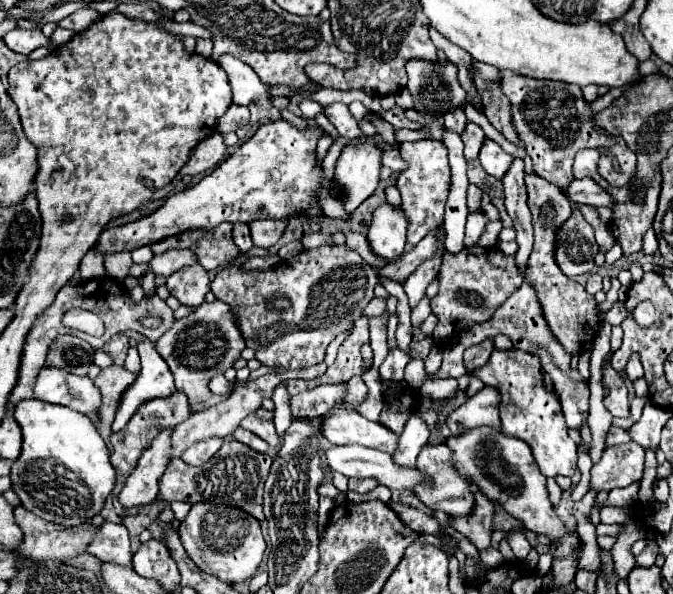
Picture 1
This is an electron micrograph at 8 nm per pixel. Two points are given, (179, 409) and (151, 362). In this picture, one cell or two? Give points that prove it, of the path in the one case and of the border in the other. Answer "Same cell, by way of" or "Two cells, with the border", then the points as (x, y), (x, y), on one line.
Two cells, with the border (113, 432), (123, 429), (144, 403), (154, 399), (169, 397), (177, 390)

